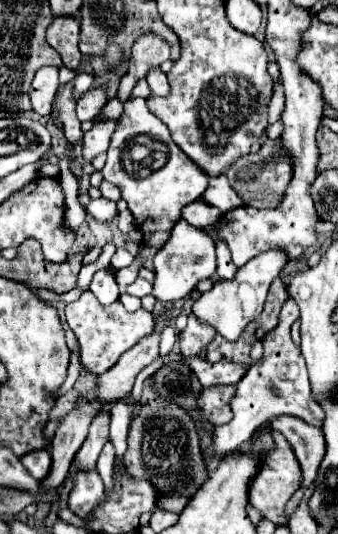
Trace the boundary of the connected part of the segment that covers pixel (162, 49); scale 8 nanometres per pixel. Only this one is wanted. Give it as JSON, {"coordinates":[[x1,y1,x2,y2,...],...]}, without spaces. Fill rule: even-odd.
{"coordinates":[[141,34,131,48,129,70,121,78,121,84,119,84,121,102,125,102,129,98,135,82,139,78,145,78,145,74,151,66,165,62,169,58,169,54,171,54,171,50,169,50,169,42,165,42,165,38,161,38,157,34]]}

